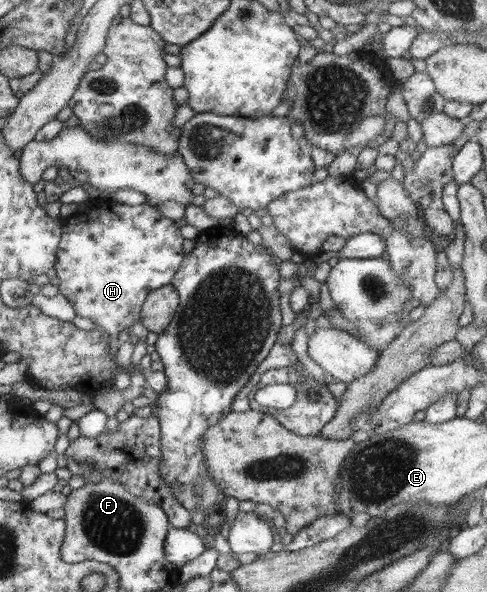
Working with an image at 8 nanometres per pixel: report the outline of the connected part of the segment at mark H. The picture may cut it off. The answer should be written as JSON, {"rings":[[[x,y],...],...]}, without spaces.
{"rings":[[[102,204],[98,209],[75,213],[62,220],[62,236],[56,252],[55,270],[60,279],[59,294],[72,305],[76,315],[90,319],[109,336],[109,356],[112,360],[119,351],[118,335],[140,319],[142,304],[158,288],[171,285],[178,268],[184,262],[184,237],[174,220],[166,218],[158,208],[148,204]]]}

